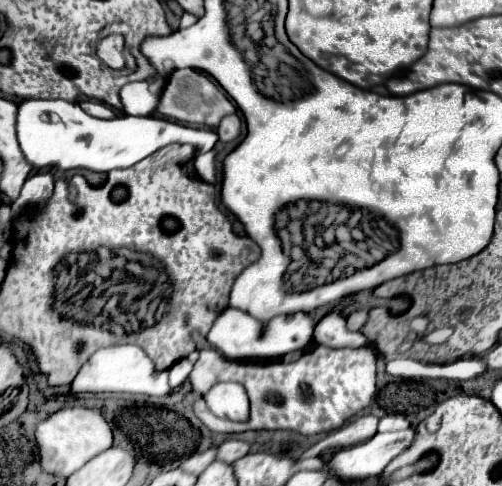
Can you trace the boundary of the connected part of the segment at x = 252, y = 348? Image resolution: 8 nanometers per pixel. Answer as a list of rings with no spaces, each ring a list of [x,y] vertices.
[[[227,307],[217,317],[217,321],[213,323],[213,327],[207,335],[207,341],[229,359],[263,358],[273,360],[278,357],[281,358],[287,353],[291,353],[291,351],[305,349],[313,339],[313,329],[315,329],[315,323],[305,313],[279,315],[279,317],[273,317],[271,321],[267,321],[267,323],[261,323],[245,311]]]

